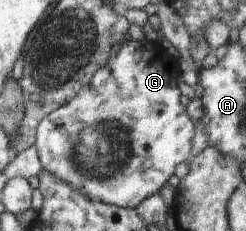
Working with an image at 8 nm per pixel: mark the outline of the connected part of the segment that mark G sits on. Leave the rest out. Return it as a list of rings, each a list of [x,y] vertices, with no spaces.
[[[130,39],[128,42],[122,44],[122,48],[120,48],[118,54],[113,58],[109,58],[106,64],[98,72],[95,72],[94,76],[91,76],[90,84],[82,87],[74,95],[74,98],[70,99],[70,102],[53,110],[37,124],[34,146],[36,147],[43,170],[52,174],[55,179],[60,179],[72,185],[77,191],[80,191],[90,199],[96,199],[103,203],[119,207],[135,209],[145,198],[158,193],[160,188],[168,183],[170,176],[174,174],[176,165],[184,162],[184,160],[189,160],[192,137],[195,131],[195,121],[188,116],[186,107],[183,107],[182,102],[180,102],[182,96],[180,89],[178,89],[178,83],[180,81],[179,72],[178,55],[172,52],[166,44],[148,41],[146,39],[141,42]]]

